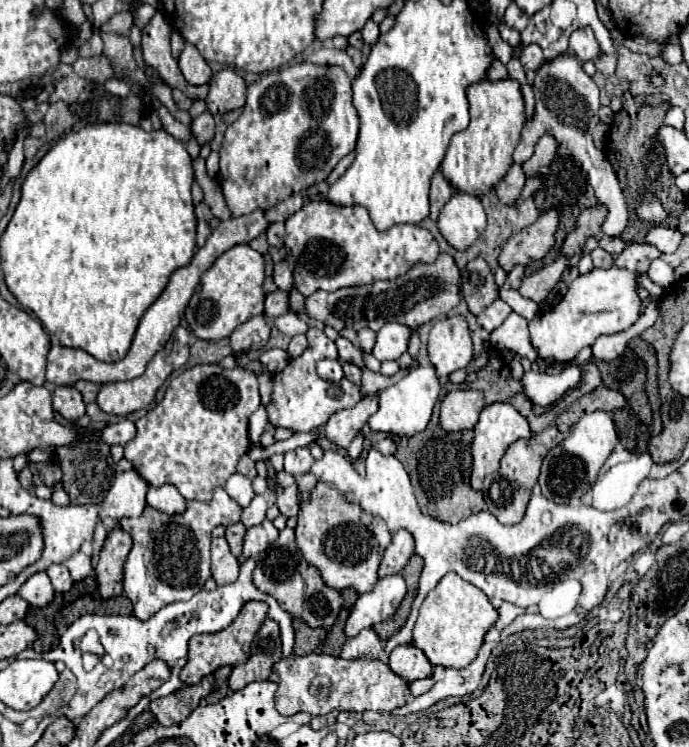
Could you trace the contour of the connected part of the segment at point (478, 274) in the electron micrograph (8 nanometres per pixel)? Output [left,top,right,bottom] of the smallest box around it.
[461,257,499,315]

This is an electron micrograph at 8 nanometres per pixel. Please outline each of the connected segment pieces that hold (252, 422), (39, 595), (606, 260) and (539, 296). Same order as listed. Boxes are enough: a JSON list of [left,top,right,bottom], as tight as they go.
[[249,405,267,445],[19,573,53,607],[590,247,614,269],[519,257,567,303]]

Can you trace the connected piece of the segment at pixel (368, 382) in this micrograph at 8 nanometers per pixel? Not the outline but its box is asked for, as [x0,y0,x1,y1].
[361,362,418,395]

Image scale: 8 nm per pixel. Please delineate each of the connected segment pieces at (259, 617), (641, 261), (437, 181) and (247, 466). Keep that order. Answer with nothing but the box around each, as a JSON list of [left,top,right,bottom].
[[181,601,267,685],[615,245,663,299],[429,171,455,219],[237,453,257,479]]

